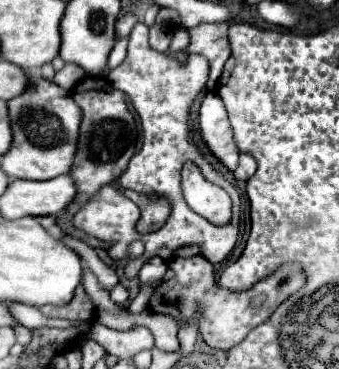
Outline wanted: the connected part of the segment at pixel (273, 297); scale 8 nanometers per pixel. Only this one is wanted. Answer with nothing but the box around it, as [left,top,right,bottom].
[149,256,307,349]

